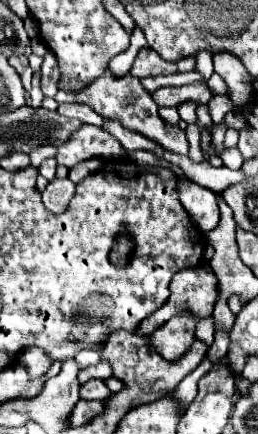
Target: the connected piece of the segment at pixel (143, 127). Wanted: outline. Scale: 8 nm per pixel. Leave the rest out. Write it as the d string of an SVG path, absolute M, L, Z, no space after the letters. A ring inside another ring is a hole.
M105 73L103 77L95 79L95 83L91 83L91 87L81 89L77 95L67 93L67 91L59 91L55 95L55 99L59 103L87 103L101 117L111 117L111 119L121 121L123 127L143 133L145 137L157 141L159 145L163 145L171 153L177 153L177 155L187 155L189 153L189 143L187 143L185 131L181 131L181 127L173 127L173 125L167 125L167 123L161 121L161 117L157 115L157 105L151 99L151 93L131 73L127 73L123 77L113 77L111 73Z

